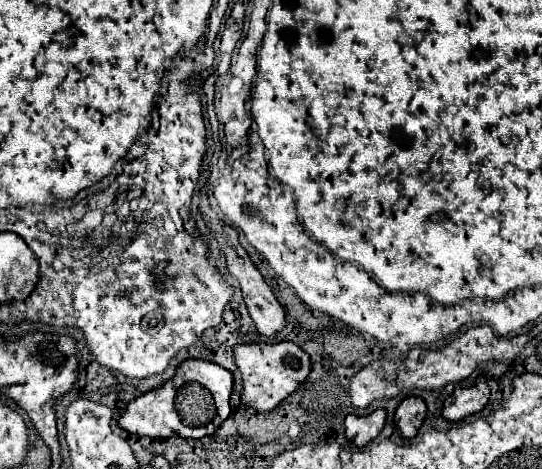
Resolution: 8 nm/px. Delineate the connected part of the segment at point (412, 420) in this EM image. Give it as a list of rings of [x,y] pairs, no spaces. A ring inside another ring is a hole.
[[[406,398],[402,400],[402,404],[398,406],[396,414],[394,414],[394,426],[400,432],[400,438],[404,440],[412,440],[426,416],[426,404],[420,398]]]

